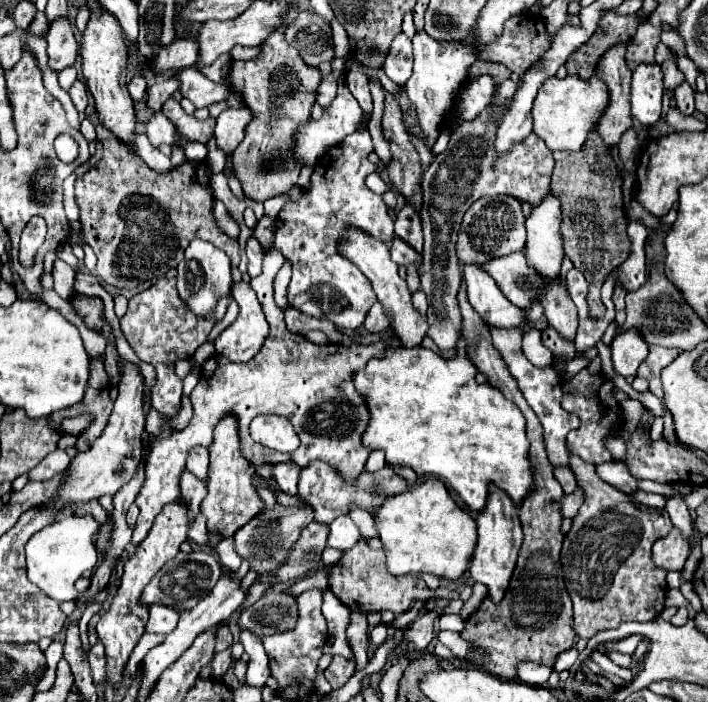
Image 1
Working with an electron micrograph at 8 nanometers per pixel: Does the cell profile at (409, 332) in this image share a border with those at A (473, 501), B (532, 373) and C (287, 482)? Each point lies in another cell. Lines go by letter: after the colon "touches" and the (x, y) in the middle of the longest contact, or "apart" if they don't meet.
A: touches (410, 347)
B: apart
C: apart

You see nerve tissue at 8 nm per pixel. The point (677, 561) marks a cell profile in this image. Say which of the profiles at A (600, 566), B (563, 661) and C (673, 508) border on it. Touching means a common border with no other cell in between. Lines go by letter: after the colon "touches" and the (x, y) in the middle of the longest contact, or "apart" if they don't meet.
A: touches (650, 552)
B: apart
C: touches (680, 532)

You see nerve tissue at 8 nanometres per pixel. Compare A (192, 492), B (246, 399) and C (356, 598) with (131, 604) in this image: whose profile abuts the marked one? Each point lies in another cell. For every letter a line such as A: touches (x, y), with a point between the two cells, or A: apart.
A: touches (186, 512)
B: touches (153, 521)
C: apart

